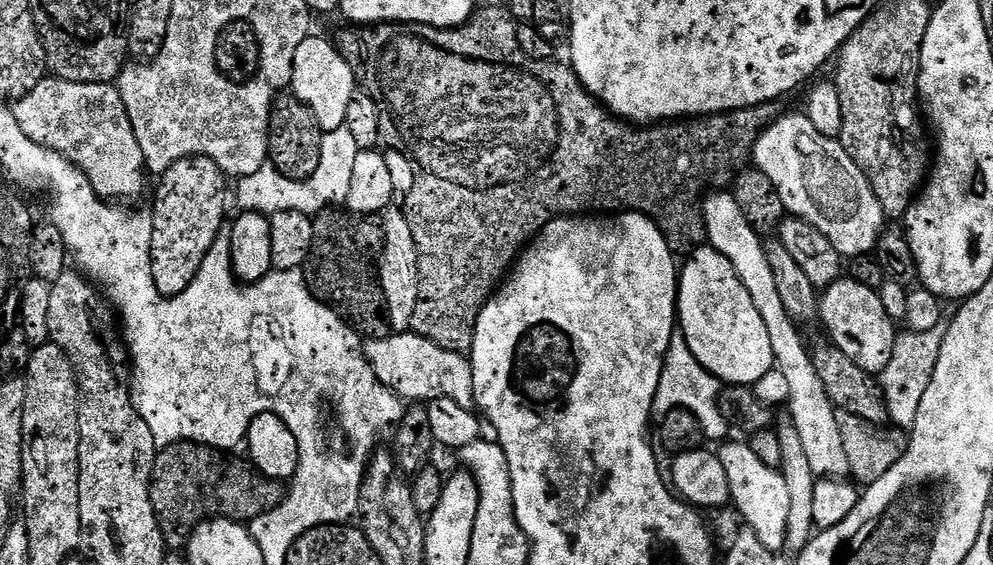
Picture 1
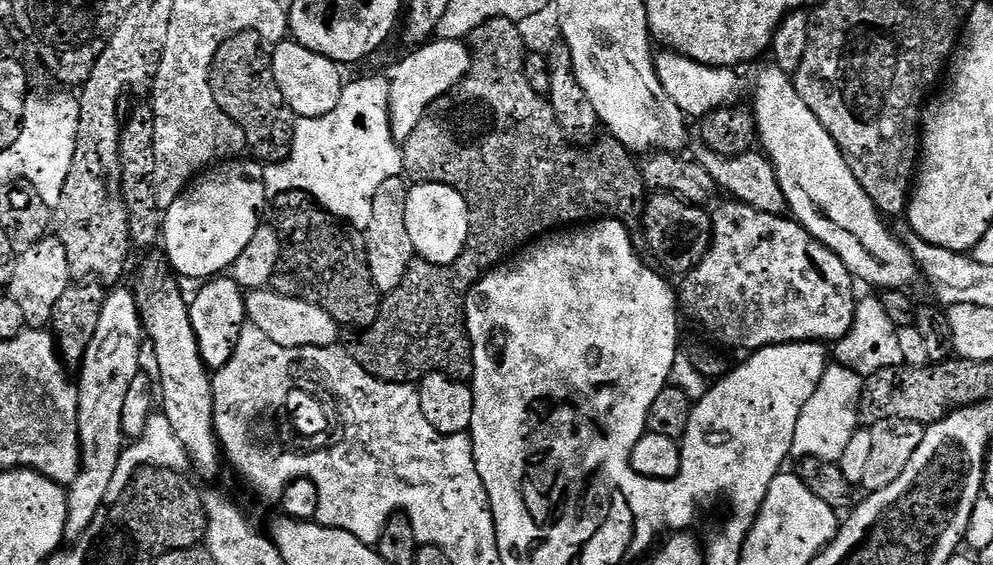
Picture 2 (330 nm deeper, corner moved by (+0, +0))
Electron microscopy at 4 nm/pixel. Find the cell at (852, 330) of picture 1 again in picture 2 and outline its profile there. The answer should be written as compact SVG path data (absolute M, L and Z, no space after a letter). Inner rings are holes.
M729 199L727 203L718 205L716 212L713 211L711 213L712 245L708 247L708 252L700 259L700 263L683 277L684 285L678 288L678 304L682 309L683 315L685 317L688 315L702 331L709 332L718 343L725 344L728 348L755 350L765 348L771 344L793 344L803 340L835 342L844 337L854 322L858 295L856 296L855 286L857 287L857 285L854 283L854 277L842 262L842 258L838 258L838 254L834 254L826 246L818 243L801 224L796 223L795 220L787 215L775 216L774 214L766 214L762 210L754 210L754 206L746 206L734 199Z

